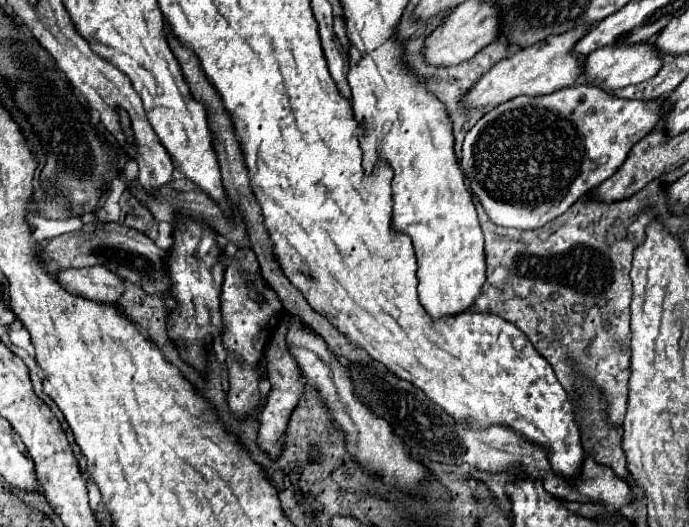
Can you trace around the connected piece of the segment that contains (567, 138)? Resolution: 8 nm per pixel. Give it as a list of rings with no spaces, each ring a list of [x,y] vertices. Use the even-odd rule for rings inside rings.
[[[592,85],[564,87],[540,97],[516,97],[484,113],[466,133],[460,163],[492,223],[522,231],[538,229],[618,171],[630,149],[660,121],[660,103],[612,97]]]

